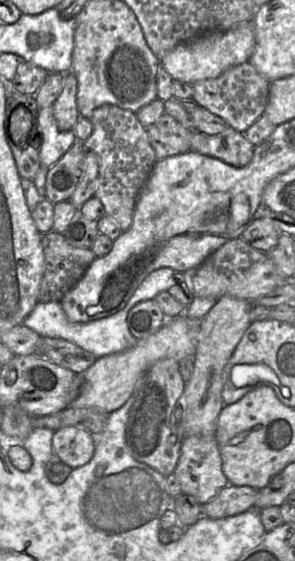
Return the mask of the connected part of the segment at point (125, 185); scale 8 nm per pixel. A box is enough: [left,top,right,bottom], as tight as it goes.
[83,104,157,232]

